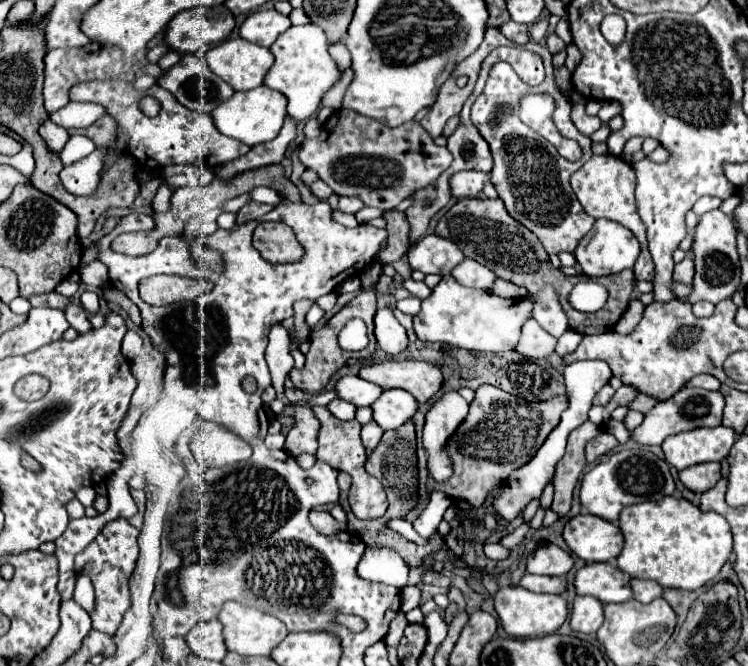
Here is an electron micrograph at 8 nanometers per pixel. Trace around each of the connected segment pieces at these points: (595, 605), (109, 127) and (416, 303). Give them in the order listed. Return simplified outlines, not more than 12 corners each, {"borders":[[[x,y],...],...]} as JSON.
{"borders":[[[576,597],[570,629],[596,633],[602,625],[602,603]],[[108,115],[86,129],[68,129],[70,135],[86,135],[96,145],[114,139],[116,123]],[[406,297],[398,301],[402,313],[418,315],[420,299]]]}

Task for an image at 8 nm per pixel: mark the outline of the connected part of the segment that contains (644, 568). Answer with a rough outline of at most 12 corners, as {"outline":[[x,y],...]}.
{"outline":[[684,497],[624,507],[620,571],[700,589],[732,553]]}

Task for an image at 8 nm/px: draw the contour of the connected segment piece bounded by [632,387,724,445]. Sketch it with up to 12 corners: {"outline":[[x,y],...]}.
{"outline":[[682,387],[646,413],[632,439],[668,435],[722,423],[720,391]]}

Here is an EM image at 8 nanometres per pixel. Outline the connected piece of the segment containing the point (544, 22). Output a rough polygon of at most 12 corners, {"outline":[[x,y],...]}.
{"outline":[[549,17],[537,20],[530,27],[533,40],[539,42],[546,38]]}

